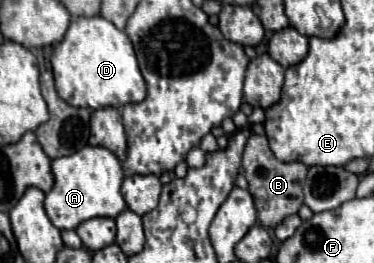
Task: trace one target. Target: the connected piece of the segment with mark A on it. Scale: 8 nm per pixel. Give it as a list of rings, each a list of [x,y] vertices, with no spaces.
[[[84,147],[82,151],[76,151],[74,155],[58,157],[52,161],[52,173],[54,173],[54,187],[50,193],[46,193],[46,213],[50,221],[58,229],[76,229],[82,221],[88,221],[92,217],[118,217],[124,209],[124,197],[120,193],[124,173],[120,159],[108,151],[106,147]]]

